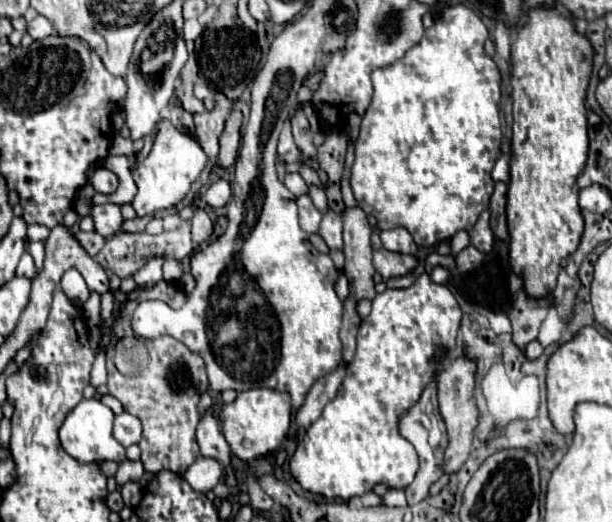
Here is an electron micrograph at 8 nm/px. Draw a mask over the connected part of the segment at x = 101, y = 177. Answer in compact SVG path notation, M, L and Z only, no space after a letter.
M101 167L101 169L97 169L97 171L93 173L91 185L93 185L93 189L95 189L97 193L111 195L111 193L115 193L115 189L119 187L119 179L117 179L117 175L115 175L113 171Z

